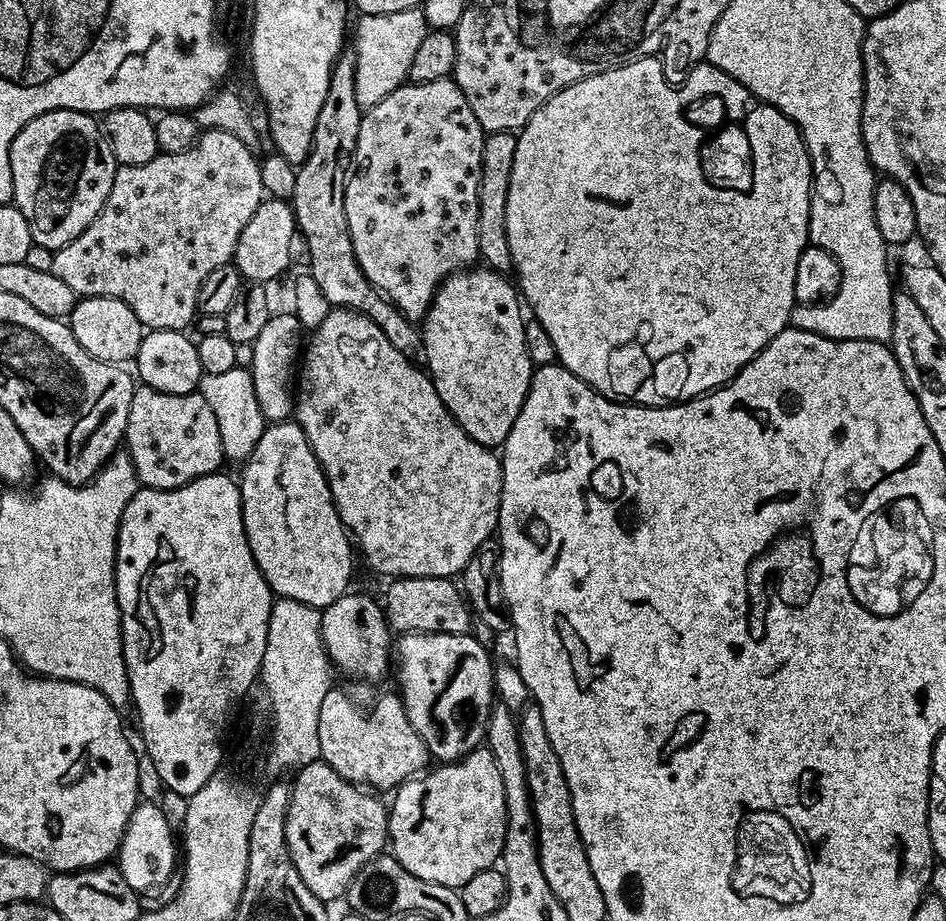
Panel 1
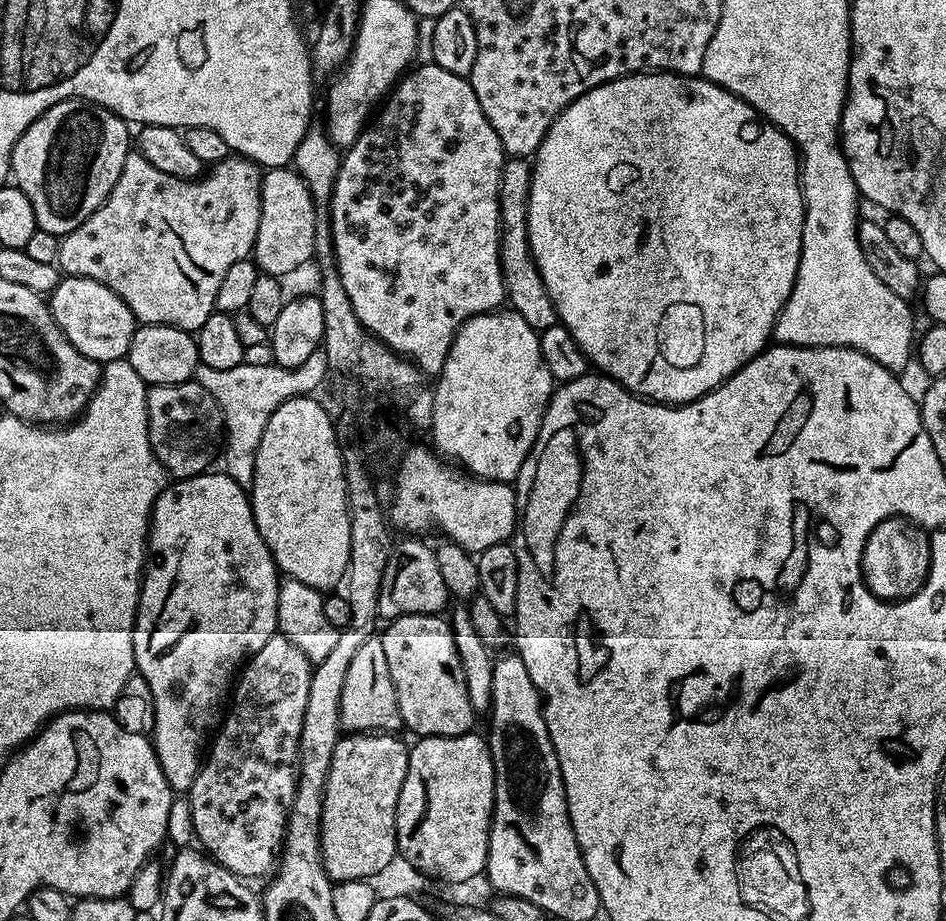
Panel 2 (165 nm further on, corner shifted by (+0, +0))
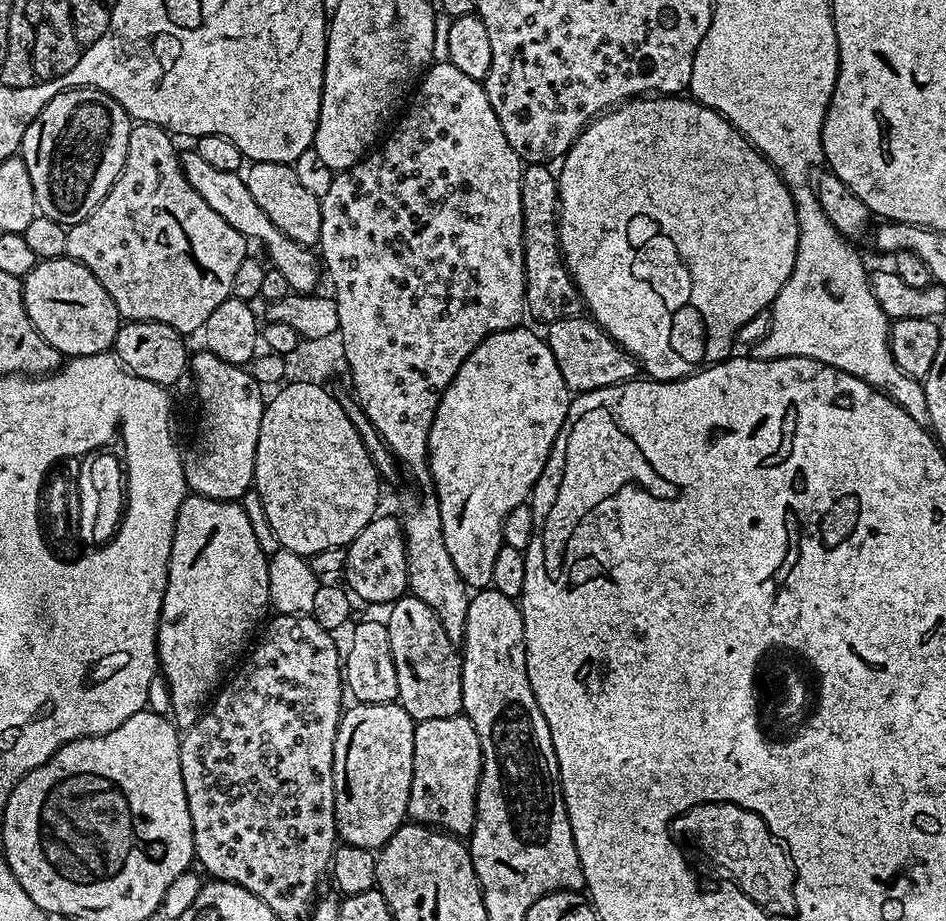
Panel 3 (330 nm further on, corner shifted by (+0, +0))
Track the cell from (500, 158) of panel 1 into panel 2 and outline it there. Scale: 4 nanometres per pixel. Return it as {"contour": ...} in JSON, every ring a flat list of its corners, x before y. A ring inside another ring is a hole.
{"contour":[[513,156,505,159,500,179,500,265,504,295,511,311,518,313,525,320,526,326,539,334,558,321,554,306,550,302,550,294,546,294,546,282,542,282,542,274,538,274,538,266,530,250,526,210,531,181,532,166,525,157]]}

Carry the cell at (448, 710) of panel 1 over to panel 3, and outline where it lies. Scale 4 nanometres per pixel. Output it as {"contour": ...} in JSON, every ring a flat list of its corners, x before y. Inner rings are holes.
{"contour":[[405,594,387,609,386,623,390,634,390,654,398,674,398,703,413,720,450,718,461,715,462,674,457,645,446,638,436,612,417,596]]}

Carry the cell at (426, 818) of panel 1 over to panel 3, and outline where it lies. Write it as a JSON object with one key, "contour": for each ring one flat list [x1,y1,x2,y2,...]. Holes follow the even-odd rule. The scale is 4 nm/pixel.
{"contour":[[467,716,421,720,414,730,414,774,410,786,408,816,415,823,427,824,468,838,476,825,476,791,484,765,478,734]]}

